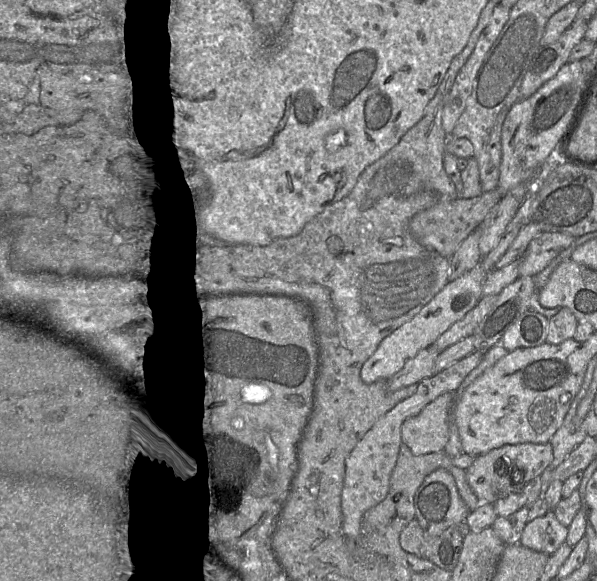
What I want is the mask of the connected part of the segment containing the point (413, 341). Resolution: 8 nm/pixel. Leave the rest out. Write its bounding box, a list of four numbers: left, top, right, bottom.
[361,262,488,384]

